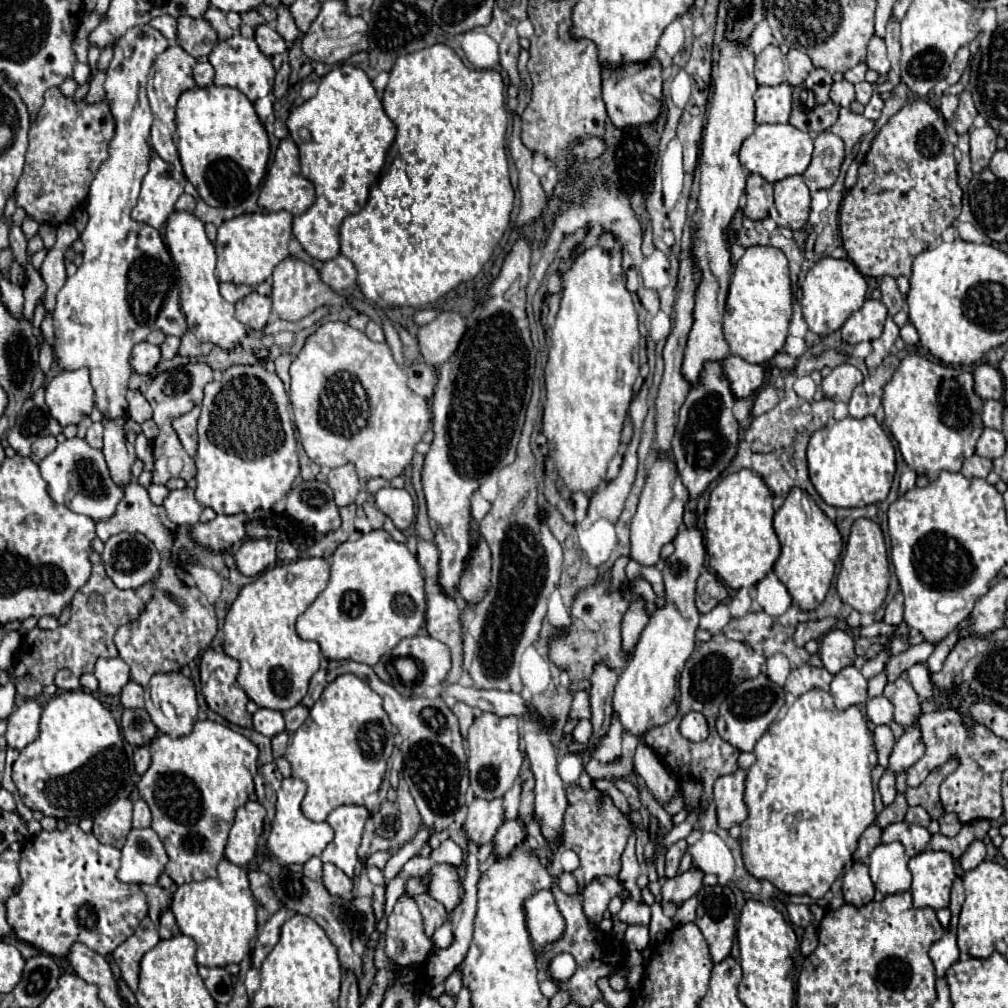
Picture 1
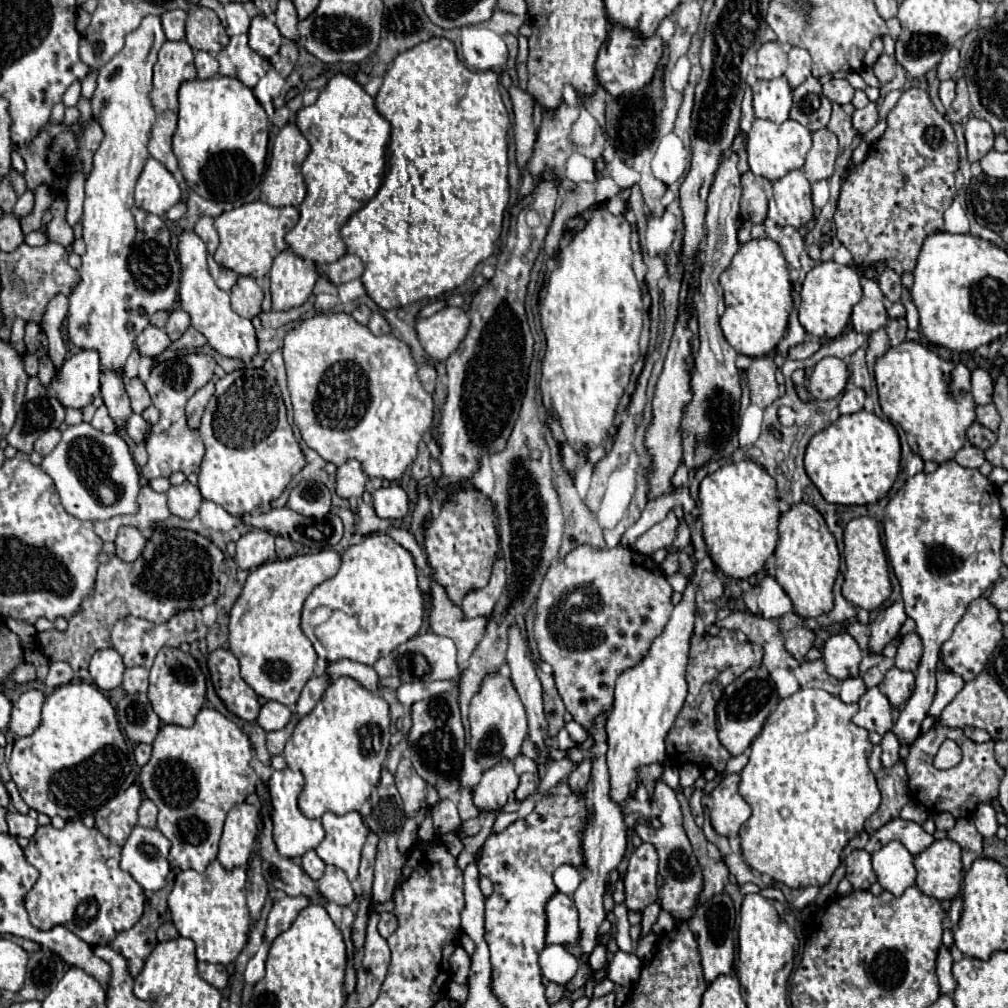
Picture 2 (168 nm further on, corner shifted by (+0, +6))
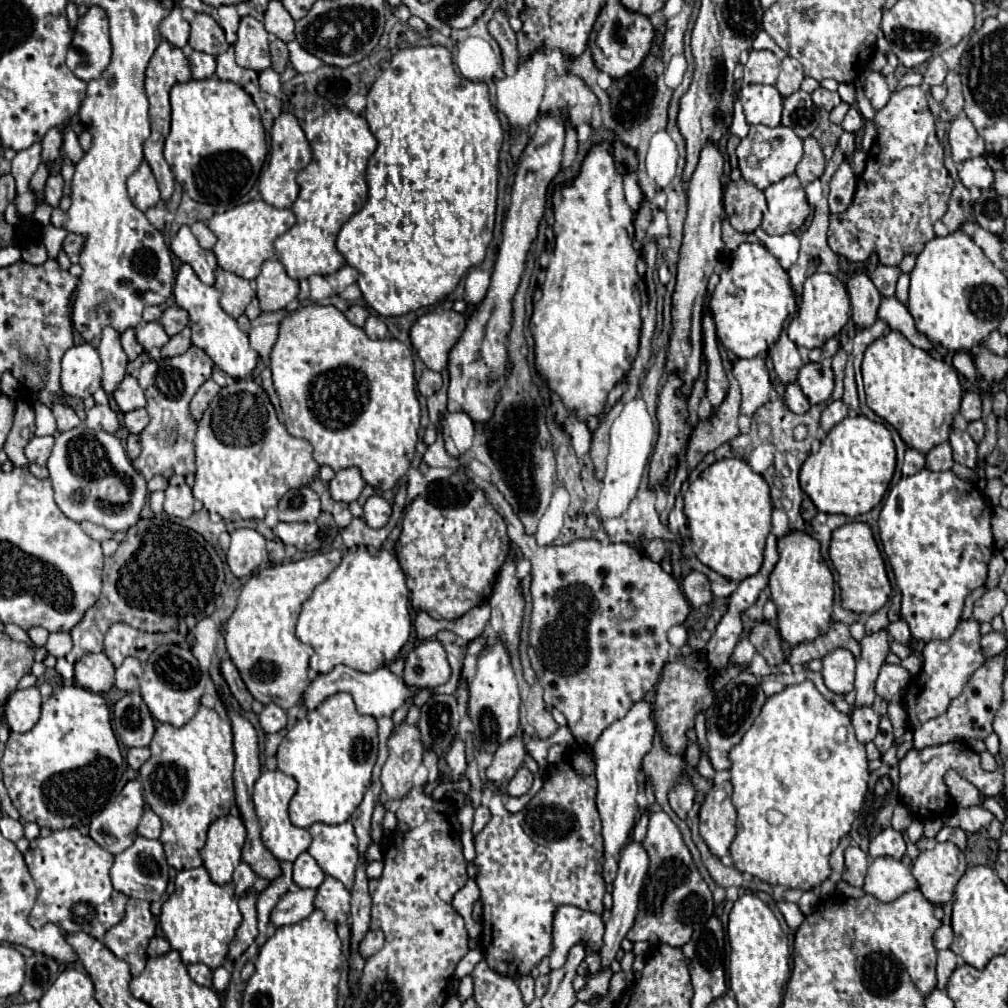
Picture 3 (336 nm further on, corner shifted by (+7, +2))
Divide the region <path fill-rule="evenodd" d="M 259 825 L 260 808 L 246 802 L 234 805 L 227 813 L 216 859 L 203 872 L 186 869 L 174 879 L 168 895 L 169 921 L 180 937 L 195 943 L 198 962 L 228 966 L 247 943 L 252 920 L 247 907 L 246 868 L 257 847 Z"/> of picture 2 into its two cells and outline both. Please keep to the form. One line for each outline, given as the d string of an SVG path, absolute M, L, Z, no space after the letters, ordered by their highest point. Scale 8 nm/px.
M243 802L234 805L227 813L221 840L219 840L217 861L224 869L248 868L257 847L260 808Z
M217 858L203 872L186 869L176 875L168 895L169 921L180 937L195 943L198 962L228 966L238 959L244 949L252 928L247 907L246 880L246 869L236 867L227 871Z

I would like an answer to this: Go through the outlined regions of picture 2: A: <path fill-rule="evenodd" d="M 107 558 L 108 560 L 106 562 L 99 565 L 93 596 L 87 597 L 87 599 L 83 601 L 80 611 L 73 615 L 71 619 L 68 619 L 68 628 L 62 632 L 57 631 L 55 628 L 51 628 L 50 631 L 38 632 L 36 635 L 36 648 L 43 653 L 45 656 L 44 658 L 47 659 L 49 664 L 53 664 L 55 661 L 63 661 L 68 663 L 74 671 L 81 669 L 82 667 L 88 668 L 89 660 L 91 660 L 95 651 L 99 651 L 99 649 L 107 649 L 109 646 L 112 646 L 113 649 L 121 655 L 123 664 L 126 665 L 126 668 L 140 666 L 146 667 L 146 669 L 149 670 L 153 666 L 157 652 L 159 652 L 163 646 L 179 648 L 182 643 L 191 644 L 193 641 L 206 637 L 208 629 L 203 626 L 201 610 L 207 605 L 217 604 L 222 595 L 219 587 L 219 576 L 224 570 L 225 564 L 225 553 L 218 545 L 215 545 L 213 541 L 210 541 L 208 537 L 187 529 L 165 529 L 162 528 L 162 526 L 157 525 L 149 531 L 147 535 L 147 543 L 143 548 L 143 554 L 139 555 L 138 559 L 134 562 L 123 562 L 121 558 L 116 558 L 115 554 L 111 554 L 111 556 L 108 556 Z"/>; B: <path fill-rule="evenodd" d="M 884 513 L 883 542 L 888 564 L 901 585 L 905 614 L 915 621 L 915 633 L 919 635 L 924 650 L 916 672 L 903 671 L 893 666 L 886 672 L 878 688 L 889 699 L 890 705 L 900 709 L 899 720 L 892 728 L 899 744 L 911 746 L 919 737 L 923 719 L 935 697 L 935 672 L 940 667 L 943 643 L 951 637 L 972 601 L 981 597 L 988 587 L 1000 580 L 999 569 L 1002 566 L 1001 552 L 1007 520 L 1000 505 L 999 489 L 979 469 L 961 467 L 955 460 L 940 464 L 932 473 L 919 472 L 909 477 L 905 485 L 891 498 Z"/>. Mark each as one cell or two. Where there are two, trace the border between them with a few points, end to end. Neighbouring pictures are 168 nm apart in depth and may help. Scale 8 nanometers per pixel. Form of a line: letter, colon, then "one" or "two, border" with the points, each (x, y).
A: two, border (200, 610), (187, 608), (159, 623), (129, 614), (121, 618), (109, 631), (111, 645)
B: two, border (915, 672), (914, 689), (901, 709)

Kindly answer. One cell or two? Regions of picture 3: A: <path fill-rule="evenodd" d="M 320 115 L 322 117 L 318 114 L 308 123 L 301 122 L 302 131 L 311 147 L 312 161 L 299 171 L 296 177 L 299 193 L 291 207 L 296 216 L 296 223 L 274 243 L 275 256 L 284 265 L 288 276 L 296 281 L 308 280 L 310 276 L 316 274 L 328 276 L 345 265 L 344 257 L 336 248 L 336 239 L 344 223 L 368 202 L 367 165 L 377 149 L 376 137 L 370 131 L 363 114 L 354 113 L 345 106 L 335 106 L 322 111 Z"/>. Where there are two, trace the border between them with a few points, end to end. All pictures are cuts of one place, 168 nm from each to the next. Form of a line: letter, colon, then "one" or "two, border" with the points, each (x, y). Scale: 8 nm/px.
A: one

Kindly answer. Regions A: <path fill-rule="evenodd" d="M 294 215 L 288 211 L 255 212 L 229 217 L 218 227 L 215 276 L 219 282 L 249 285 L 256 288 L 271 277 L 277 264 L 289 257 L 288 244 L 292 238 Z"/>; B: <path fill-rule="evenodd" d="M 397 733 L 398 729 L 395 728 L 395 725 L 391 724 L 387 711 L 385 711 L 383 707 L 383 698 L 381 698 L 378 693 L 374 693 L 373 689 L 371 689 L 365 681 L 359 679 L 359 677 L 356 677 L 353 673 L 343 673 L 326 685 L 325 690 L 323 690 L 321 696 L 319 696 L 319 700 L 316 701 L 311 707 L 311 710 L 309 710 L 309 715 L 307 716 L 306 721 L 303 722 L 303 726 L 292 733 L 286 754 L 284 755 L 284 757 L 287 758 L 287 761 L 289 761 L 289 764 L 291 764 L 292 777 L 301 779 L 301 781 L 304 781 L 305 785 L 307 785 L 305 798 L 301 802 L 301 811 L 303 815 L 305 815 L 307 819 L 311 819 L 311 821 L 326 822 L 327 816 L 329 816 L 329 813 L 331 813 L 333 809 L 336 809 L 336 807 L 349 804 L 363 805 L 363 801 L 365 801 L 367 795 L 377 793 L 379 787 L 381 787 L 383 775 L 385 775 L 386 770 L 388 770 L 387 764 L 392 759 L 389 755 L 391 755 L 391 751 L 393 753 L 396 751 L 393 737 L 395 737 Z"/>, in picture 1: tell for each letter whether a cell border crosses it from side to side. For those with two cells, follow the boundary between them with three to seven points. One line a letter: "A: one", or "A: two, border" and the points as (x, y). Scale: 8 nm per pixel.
A: one
B: one

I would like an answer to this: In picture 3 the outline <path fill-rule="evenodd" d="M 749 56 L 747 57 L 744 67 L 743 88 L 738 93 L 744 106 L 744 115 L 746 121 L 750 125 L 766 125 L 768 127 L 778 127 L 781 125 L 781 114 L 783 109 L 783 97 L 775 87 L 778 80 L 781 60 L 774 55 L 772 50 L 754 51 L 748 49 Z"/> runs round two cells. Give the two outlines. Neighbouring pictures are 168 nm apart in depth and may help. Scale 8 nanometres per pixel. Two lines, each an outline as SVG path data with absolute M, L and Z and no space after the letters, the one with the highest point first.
M748 49L744 67L744 84L775 85L778 80L781 60L774 55L772 50L754 51Z
M744 84L738 93L744 106L744 115L750 125L781 125L783 97L775 85Z

